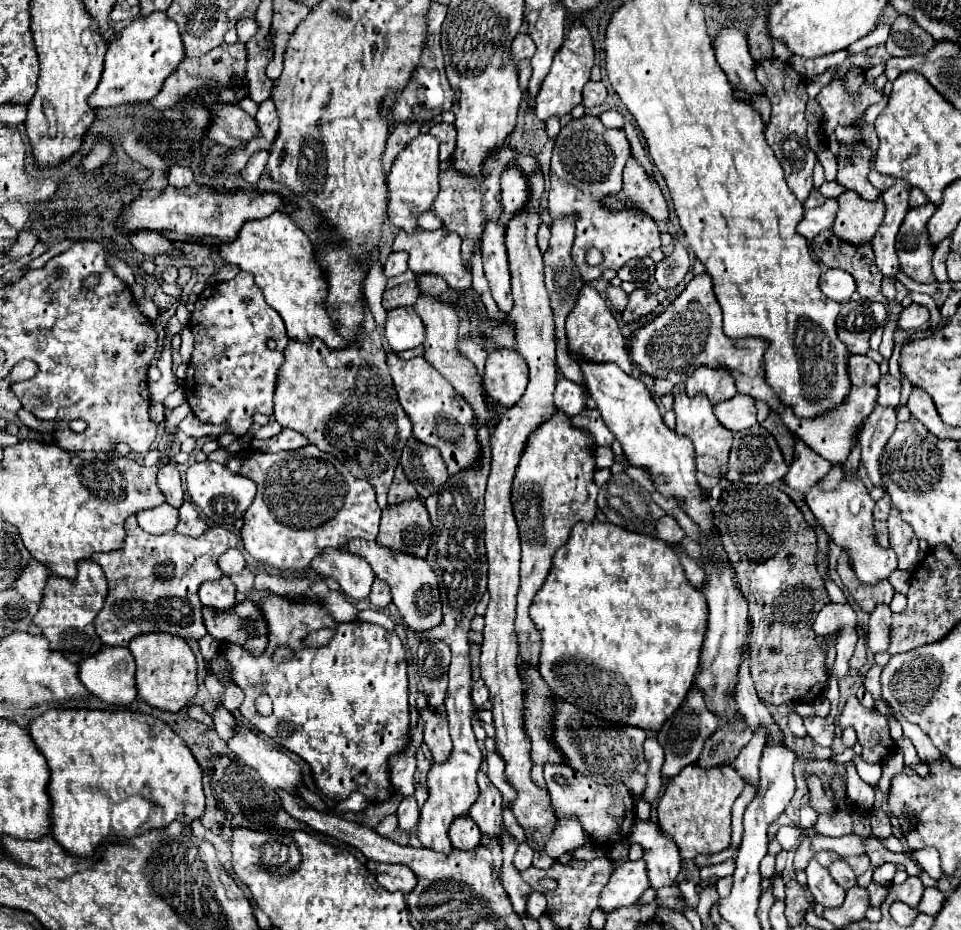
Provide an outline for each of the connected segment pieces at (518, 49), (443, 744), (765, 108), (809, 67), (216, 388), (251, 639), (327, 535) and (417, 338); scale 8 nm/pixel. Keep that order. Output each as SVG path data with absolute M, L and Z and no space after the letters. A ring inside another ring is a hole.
M526 32L524 34L518 34L512 42L512 56L514 60L522 60L522 58L532 58L532 54L536 52L536 44L532 44L532 36L528 36Z
M426 708L422 712L422 720L424 720L424 742L428 744L428 748L434 756L434 762L444 762L452 750L446 716L440 710Z
M756 94L756 96L750 96L746 100L750 100L756 106L756 110L762 114L762 120L768 124L768 118L770 118L770 100L768 100L768 96Z
M840 50L834 54L824 54L818 58L802 58L802 56L792 57L792 61L796 64L796 72L802 74L804 78L812 78L816 74L822 74L826 68L830 66L840 66L842 58L850 58L848 50Z
M240 272L236 278L228 282L208 284L206 290L194 304L194 312L190 314L190 330L196 338L192 360L188 364L188 372L184 378L184 392L192 412L204 424L226 424L230 434L246 436L254 414L272 416L272 396L276 384L276 372L282 364L282 350L288 344L288 336L284 332L284 322L280 316L264 304L264 296L260 288L256 288L252 276L248 272ZM250 298L250 304L244 306L242 300Z
M250 600L228 608L228 612L216 612L214 608L202 608L208 634L218 642L234 642L248 650L252 656L260 656L268 644L268 630L262 612Z
M314 444L292 452L244 452L236 454L228 468L256 482L258 492L250 508L244 512L244 526L240 530L246 552L262 562L280 570L304 570L312 558L326 546L342 548L352 538L374 540L380 526L380 506L376 504L376 492L368 480L354 478L334 456L318 450Z
M412 308L386 312L386 340L394 352L416 348L424 342L424 324Z

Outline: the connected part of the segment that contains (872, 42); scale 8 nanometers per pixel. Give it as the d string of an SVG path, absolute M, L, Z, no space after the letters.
M880 24L880 26L878 26L876 30L872 30L862 42L852 44L848 50L850 50L850 52L862 52L862 50L868 50L868 48L872 48L872 46L876 46L876 44L886 44L888 32L890 32L890 26Z

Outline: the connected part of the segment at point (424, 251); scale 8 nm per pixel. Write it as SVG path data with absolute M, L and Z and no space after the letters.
M416 228L412 234L406 234L404 230L398 232L398 236L394 238L392 250L394 252L408 252L408 268L416 274L432 274L432 276L440 276L442 280L446 280L450 284L450 288L454 290L468 290L472 284L472 276L470 270L462 264L460 258L460 236L454 232L446 232L446 230L422 230Z

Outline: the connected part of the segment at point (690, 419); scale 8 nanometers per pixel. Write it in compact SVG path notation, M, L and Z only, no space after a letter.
M680 392L674 396L674 412L676 412L676 434L688 436L696 450L696 468L710 476L722 476L726 472L728 452L732 446L732 432L724 428L718 418L712 412L712 404L708 398L700 396L686 396L686 392Z

